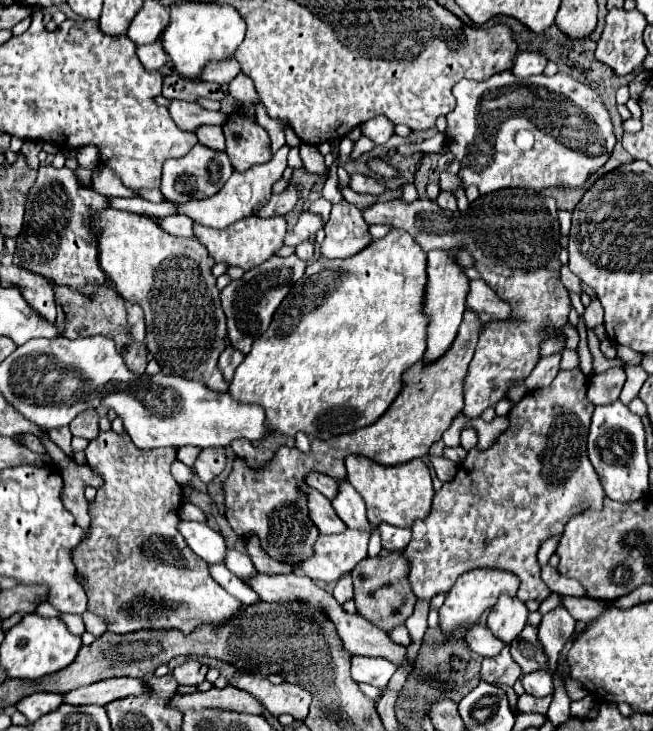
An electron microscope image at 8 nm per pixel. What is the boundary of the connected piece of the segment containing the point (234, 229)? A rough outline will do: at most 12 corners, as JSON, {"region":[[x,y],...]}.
{"region":[[247,216],[223,230],[195,224],[215,262],[243,270],[283,246],[287,224]]}

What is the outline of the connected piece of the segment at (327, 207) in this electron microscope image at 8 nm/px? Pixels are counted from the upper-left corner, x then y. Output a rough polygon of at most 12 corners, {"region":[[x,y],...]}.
{"region":[[324,197],[314,201],[309,211],[319,214],[324,223],[332,204]]}

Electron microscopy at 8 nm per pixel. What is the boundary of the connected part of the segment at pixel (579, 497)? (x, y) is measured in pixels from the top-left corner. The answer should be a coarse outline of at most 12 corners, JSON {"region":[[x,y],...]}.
{"region":[[587,376],[529,392],[413,524],[417,598],[537,548],[603,508]]}

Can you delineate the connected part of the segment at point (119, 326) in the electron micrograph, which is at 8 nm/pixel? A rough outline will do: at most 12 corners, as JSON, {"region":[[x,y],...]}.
{"region":[[55,288],[65,338],[107,336],[127,368],[143,374],[147,348],[133,340],[123,298]]}

